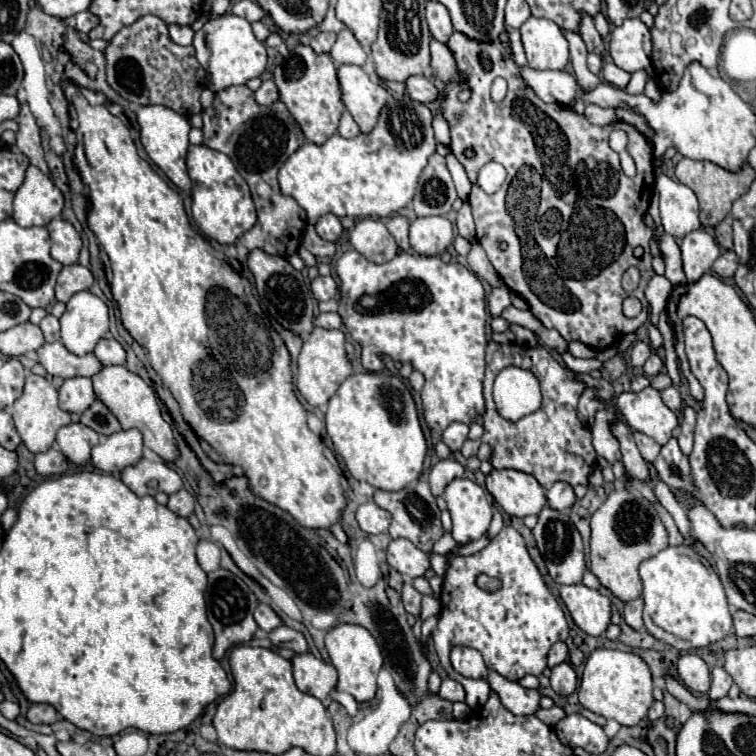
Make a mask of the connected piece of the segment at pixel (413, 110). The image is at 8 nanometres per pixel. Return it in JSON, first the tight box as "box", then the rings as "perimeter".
{"box":[279,98,435,224],"perimeter":[[[411,98],[391,100],[383,106],[377,126],[369,134],[359,134],[345,140],[339,134],[333,134],[323,146],[305,142],[281,168],[279,168],[279,186],[281,192],[295,198],[297,204],[307,212],[309,224],[315,224],[321,214],[337,214],[339,218],[387,218],[393,212],[405,208],[417,188],[421,170],[427,164],[427,158],[435,152],[435,136],[431,128],[431,110],[413,102]]]}

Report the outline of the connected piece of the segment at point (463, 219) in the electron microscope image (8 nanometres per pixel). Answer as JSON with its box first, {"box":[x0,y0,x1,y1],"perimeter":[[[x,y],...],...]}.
{"box":[457,202,477,244],"perimeter":[[[463,202],[461,210],[457,212],[457,230],[463,238],[467,238],[471,244],[477,240],[475,238],[475,226],[473,226],[473,218],[471,218],[471,208],[467,202]]]}

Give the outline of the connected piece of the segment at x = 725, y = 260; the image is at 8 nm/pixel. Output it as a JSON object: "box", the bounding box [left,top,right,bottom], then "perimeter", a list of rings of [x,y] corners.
{"box":[711,250,739,278],"perimeter":[[[723,250],[721,256],[715,260],[715,264],[713,264],[711,270],[713,270],[717,276],[721,276],[721,278],[731,278],[731,276],[735,274],[737,266],[739,266],[737,254],[731,252],[731,250]]]}

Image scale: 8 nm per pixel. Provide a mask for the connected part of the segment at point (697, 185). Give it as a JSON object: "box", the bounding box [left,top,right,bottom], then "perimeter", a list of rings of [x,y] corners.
{"box":[675,158,755,228],"perimeter":[[[683,158],[675,166],[675,174],[677,174],[681,184],[689,186],[697,194],[699,206],[701,206],[699,220],[707,228],[717,226],[717,222],[721,222],[731,212],[731,204],[737,198],[741,198],[741,194],[745,194],[745,190],[749,190],[749,186],[753,184],[753,178],[755,178],[755,170],[751,166],[743,166],[739,172],[729,172],[729,170],[723,170],[717,164],[697,162],[697,160],[691,160],[691,158]]]}

